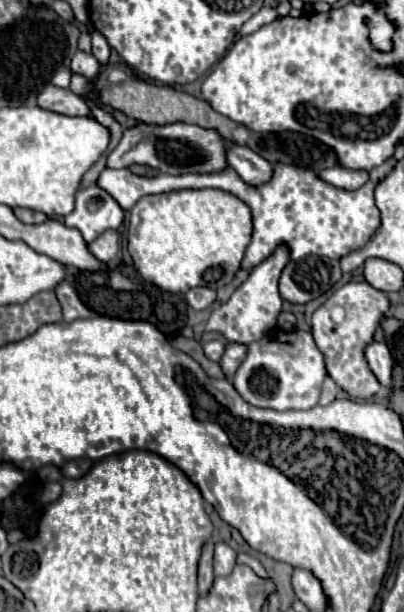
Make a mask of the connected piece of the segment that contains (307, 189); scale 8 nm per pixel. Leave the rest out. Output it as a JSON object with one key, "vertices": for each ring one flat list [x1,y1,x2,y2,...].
{"vertices":[[276,164,274,176,268,184,258,188,246,186,238,174,230,168,218,174,184,174,184,176,168,176,160,174,156,178,142,178,132,174,130,170,114,170,104,168,96,182,102,190,106,190,124,210,130,210,142,196,162,194,170,190,184,188,220,188,236,194,252,208,254,232,252,242,248,246,242,268,258,266,266,256,274,252,274,248,282,242,290,246,290,258,298,260,306,254,322,254,328,258,342,258,348,252,362,248,370,236,376,232,380,224,380,212,374,204,374,184,366,182,362,188,354,192,338,190,326,182,322,182,314,172,302,170,288,164]]}

